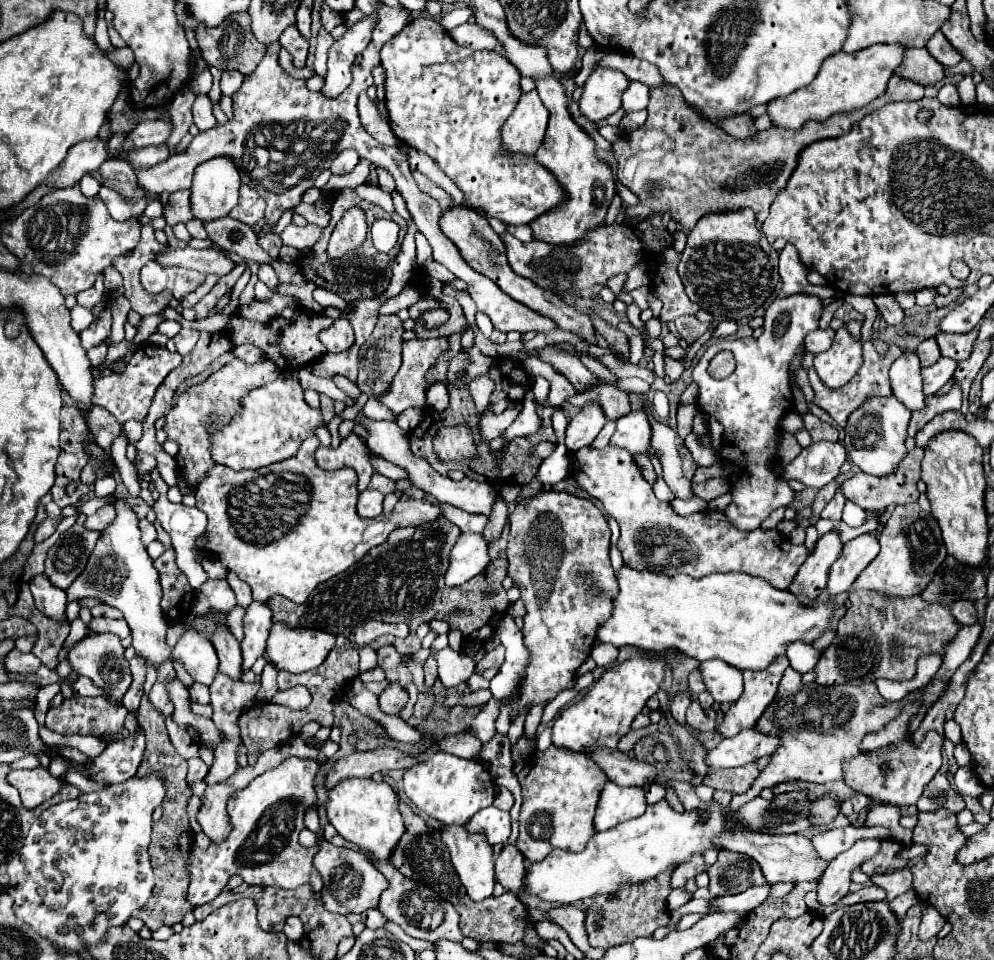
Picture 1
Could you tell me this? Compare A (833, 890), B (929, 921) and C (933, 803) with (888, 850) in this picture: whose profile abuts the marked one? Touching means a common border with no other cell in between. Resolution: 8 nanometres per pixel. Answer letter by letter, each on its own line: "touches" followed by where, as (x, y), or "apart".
A: touches (874, 855)
B: apart
C: apart

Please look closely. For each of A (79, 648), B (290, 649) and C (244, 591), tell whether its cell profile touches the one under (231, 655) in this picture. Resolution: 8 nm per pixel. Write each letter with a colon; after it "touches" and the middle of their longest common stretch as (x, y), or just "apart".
A: apart
B: apart
C: apart

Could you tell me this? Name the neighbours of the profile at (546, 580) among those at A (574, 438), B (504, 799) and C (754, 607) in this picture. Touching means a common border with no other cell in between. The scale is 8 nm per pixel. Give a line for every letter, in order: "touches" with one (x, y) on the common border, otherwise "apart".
A: apart
B: apart
C: touches (613, 606)

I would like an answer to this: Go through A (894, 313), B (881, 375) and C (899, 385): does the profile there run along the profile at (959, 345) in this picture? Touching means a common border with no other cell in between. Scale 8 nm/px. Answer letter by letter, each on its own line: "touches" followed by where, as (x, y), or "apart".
A: apart
B: apart
C: apart

